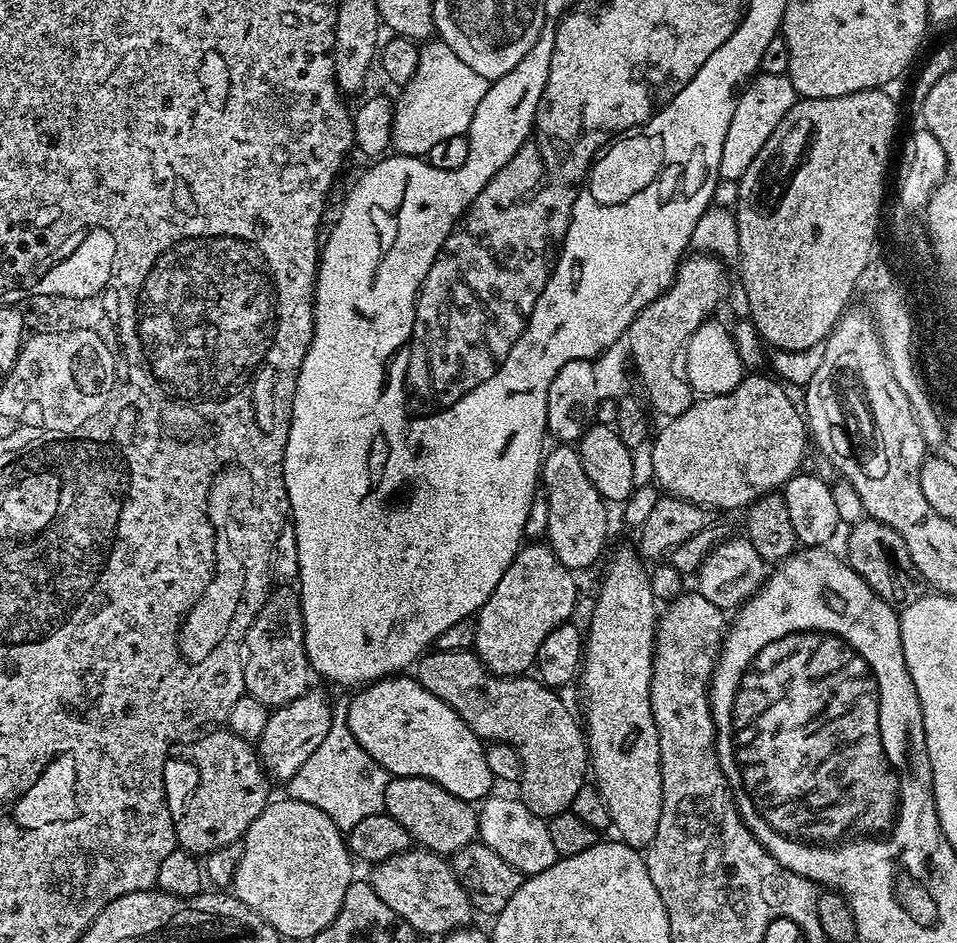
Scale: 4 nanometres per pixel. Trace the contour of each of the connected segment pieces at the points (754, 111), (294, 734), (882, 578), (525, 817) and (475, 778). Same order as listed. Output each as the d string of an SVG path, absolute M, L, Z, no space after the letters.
M760 72L755 78L747 81L746 87L736 97L734 118L730 118L730 130L726 130L726 142L722 142L721 181L738 182L742 174L746 174L750 162L758 158L758 150L766 146L766 138L774 134L774 126L778 126L778 122L786 118L797 99L794 86L787 74L779 76Z
M309 690L269 715L266 730L262 730L258 741L258 755L265 772L273 781L287 782L298 774L302 762L306 762L306 758L318 750L322 738L326 738L326 730L330 730L332 725L333 711L333 705L328 705L322 693Z
M871 518L859 520L851 525L848 532L848 565L856 571L878 594L878 598L891 604L893 608L902 610L908 604L918 602L926 594L926 585L918 566L910 558L910 550L906 550L906 542L889 524L883 524Z
M492 794L478 808L478 836L483 844L504 858L514 870L524 876L542 874L542 870L550 870L557 860L554 841L550 838L548 820L534 814L524 805L523 799L512 796L496 796Z
M397 674L377 680L369 683L367 686L361 687L353 696L356 697L353 698L352 704L349 703L347 705L348 718L346 723L348 728L354 734L354 738L358 738L362 750L366 750L366 754L370 754L370 758L374 758L374 762L378 762L389 774L392 776L421 776L427 780L432 780L446 790L450 790L450 794L454 794L458 798L469 802L483 801L493 791L492 784L494 785L494 778L490 774L490 766L486 766L485 745L482 743L480 737L474 734L474 730L470 730L470 726L466 726L466 722L462 722L462 718L455 710L450 706L446 706L446 702L434 698L434 694L430 694L430 690L423 688L411 675Z

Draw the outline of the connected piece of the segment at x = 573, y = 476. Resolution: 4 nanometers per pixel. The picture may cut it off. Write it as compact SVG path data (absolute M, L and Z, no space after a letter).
M560 442L555 446L557 448L547 449L540 469L542 494L550 506L546 543L562 566L573 570L588 568L604 552L604 543L608 540L609 505L598 494L594 482L586 478L579 451L571 443Z

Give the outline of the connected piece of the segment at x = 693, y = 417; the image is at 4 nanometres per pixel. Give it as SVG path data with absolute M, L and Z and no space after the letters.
M748 374L740 385L726 394L693 399L682 414L671 417L668 425L651 441L652 472L655 483L677 500L689 500L705 510L712 508L747 509L758 498L783 489L791 476L801 471L810 440L801 409L788 397L789 389L771 375Z

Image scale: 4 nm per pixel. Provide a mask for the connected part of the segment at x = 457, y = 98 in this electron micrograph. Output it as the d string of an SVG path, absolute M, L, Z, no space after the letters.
M441 40L427 41L419 54L418 68L414 78L399 91L398 100L395 99L392 118L391 145L399 155L414 156L417 158L426 156L431 148L438 142L447 140L451 136L463 136L467 133L470 122L473 121L474 111L485 97L489 81L475 73L466 65L448 46Z

